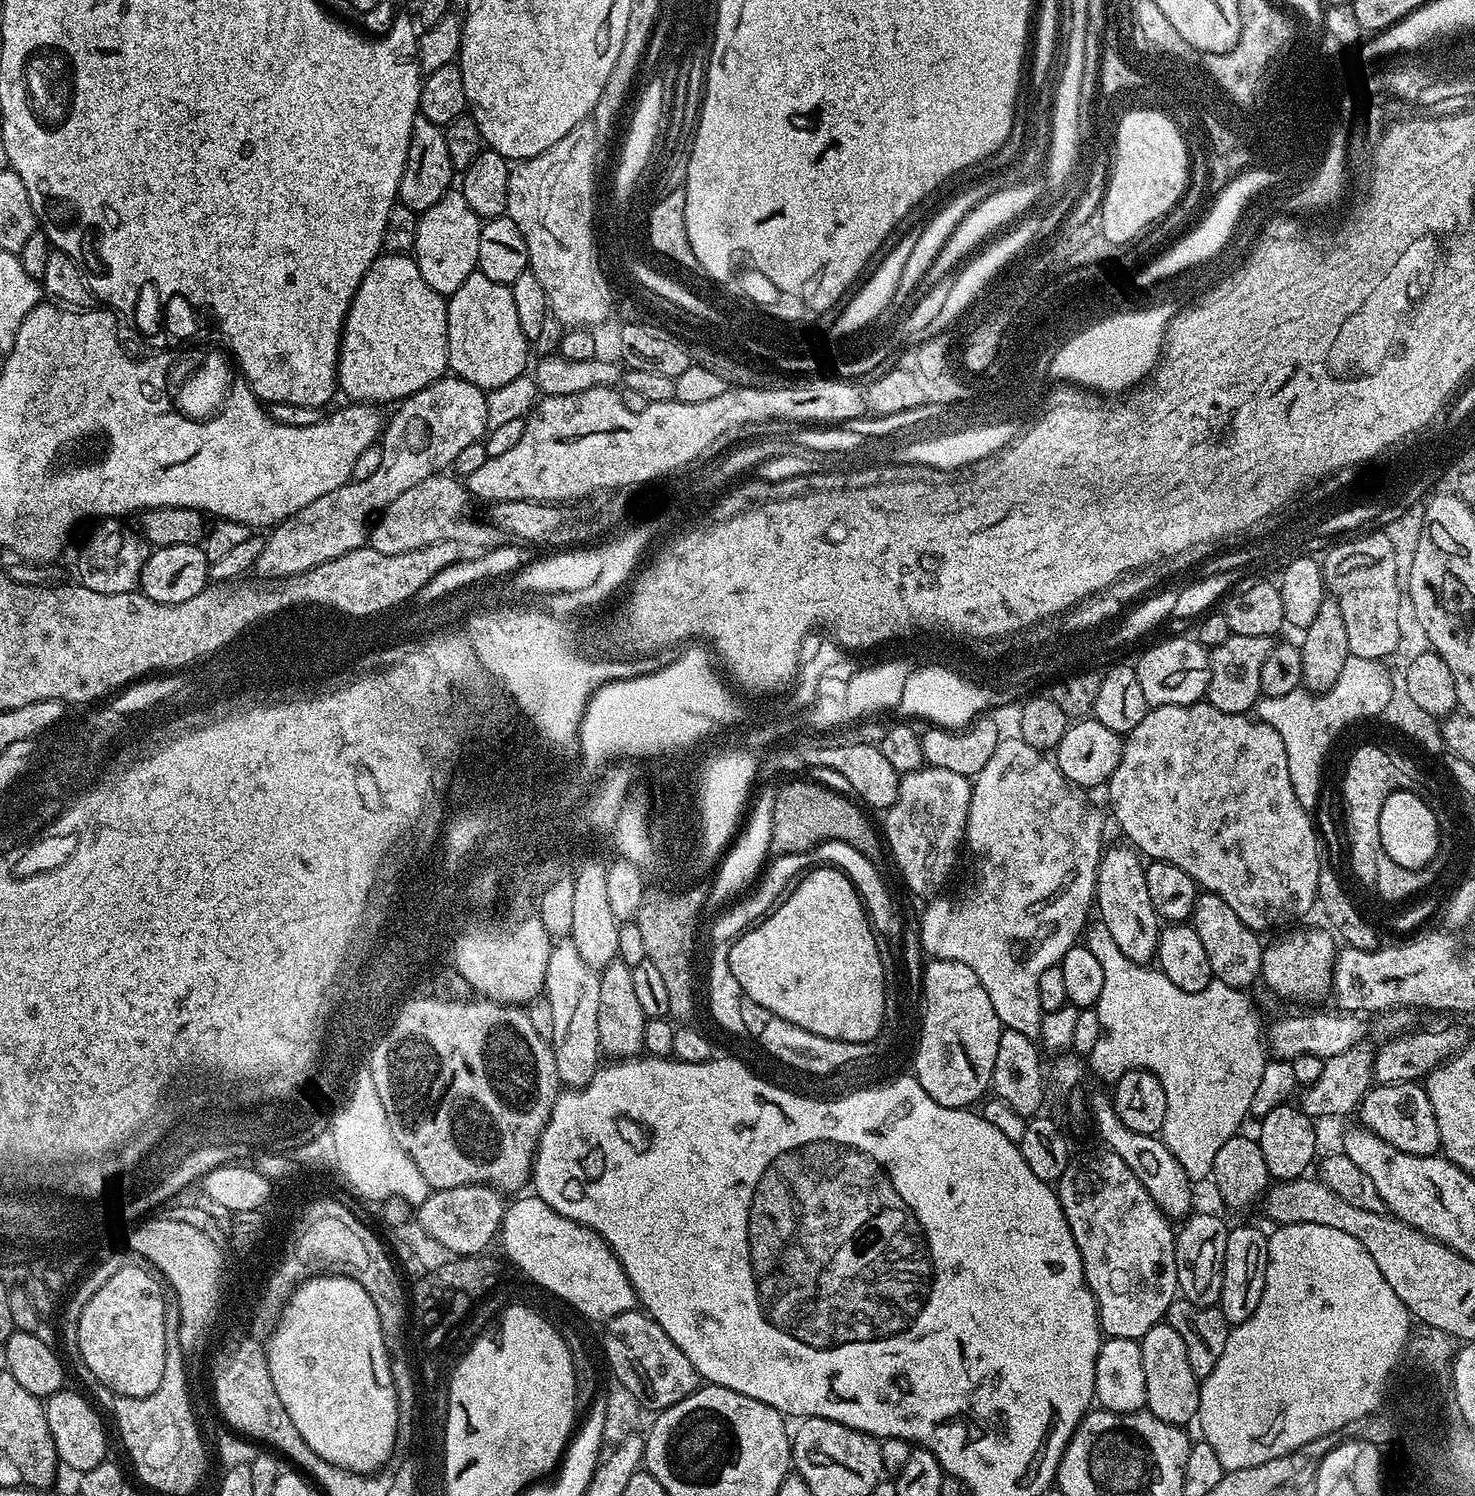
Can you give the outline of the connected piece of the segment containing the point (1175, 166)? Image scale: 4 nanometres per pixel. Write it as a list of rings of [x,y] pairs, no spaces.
[[[1136,112],[1128,116],[1119,127],[1119,141],[1112,156],[1110,173],[1104,185],[1103,199],[1100,204],[1104,207],[1104,228],[1112,240],[1124,240],[1124,237],[1135,241],[1143,228],[1148,228],[1162,220],[1160,212],[1168,208],[1172,201],[1180,203],[1179,194],[1184,186],[1184,166],[1188,157],[1181,147],[1180,137],[1175,128],[1163,116],[1152,112]]]

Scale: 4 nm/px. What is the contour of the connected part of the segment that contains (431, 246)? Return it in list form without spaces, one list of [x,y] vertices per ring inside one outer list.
[[[460,190],[445,192],[434,206],[419,213],[414,259],[426,286],[447,298],[458,290],[458,286],[462,286],[462,282],[466,282],[471,272],[477,271],[481,223],[481,217],[470,210]]]

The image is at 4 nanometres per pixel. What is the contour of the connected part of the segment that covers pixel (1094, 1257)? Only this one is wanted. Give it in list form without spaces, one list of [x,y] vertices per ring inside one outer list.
[[[1110,1150],[1103,1151],[1092,1152],[1089,1156],[1080,1156],[1077,1160],[1076,1157],[1069,1159],[1066,1170],[1060,1175],[1058,1181],[1058,1195],[1062,1210],[1066,1214],[1066,1222],[1070,1226],[1070,1234],[1074,1234],[1074,1242],[1078,1246],[1078,1254],[1082,1258],[1082,1270],[1088,1288],[1096,1299],[1096,1309],[1098,1310],[1103,1335],[1105,1337],[1117,1336],[1118,1338],[1140,1341],[1155,1324],[1161,1323],[1167,1317],[1168,1307],[1178,1296],[1176,1287],[1176,1232],[1174,1228],[1168,1225],[1171,1224],[1169,1217],[1160,1211],[1159,1206],[1150,1198],[1150,1194],[1142,1186],[1142,1182],[1138,1182],[1134,1170],[1130,1170],[1130,1166],[1126,1166],[1126,1162],[1122,1158],[1118,1158],[1118,1154],[1114,1154]]]

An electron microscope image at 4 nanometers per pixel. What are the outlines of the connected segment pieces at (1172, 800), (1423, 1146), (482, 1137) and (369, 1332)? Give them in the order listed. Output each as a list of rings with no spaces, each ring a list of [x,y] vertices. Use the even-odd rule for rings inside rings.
[[[1207,702],[1194,704],[1158,704],[1147,709],[1145,716],[1131,732],[1123,737],[1120,750],[1120,761],[1112,776],[1106,781],[1108,800],[1112,803],[1112,812],[1120,823],[1120,828],[1133,840],[1131,843],[1145,857],[1152,860],[1165,860],[1190,874],[1197,885],[1205,892],[1213,892],[1246,922],[1246,926],[1253,930],[1268,928],[1279,922],[1283,916],[1296,916],[1308,907],[1317,903],[1319,862],[1322,859],[1314,848],[1317,829],[1312,828],[1312,820],[1308,817],[1309,809],[1304,807],[1295,797],[1294,787],[1290,784],[1289,769],[1286,760],[1286,748],[1278,731],[1270,725],[1264,724],[1259,718],[1248,714],[1226,714]]]
[[[1416,1082],[1380,1084],[1367,1091],[1358,1107],[1359,1123],[1390,1146],[1416,1156],[1433,1155],[1440,1148],[1438,1122],[1430,1098]]]
[[[424,1000],[423,1003],[408,1004],[401,1012],[396,1027],[391,1035],[376,1049],[373,1060],[373,1076],[378,1098],[382,1098],[382,1108],[386,1110],[386,1122],[390,1122],[390,1130],[398,1142],[400,1149],[413,1160],[426,1178],[429,1189],[457,1188],[467,1184],[487,1184],[498,1186],[501,1193],[519,1193],[525,1183],[529,1183],[532,1175],[532,1165],[536,1159],[536,1146],[540,1143],[540,1136],[556,1105],[556,1098],[562,1088],[562,1081],[556,1075],[556,1053],[547,1039],[540,1037],[537,1021],[528,1016],[523,1007],[505,1003],[495,1004],[441,1004],[436,1001]]]
[[[343,1274],[310,1276],[279,1309],[279,1320],[267,1340],[266,1355],[274,1390],[278,1390],[278,1398],[282,1398],[286,1414],[290,1414],[290,1422],[294,1422],[298,1434],[306,1438],[306,1446],[326,1462],[350,1472],[379,1473],[396,1448],[402,1401],[397,1396],[392,1377],[382,1322],[370,1294],[358,1281]]]

